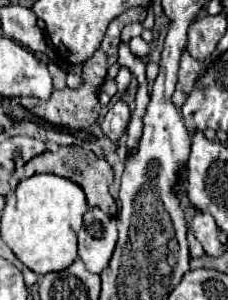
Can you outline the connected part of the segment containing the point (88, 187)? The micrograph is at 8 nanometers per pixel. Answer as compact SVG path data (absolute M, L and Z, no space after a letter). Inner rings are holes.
M62 146L62 148L58 148L56 152L38 154L36 158L32 158L32 162L28 162L28 164L24 166L24 176L28 178L28 176L32 176L32 174L44 174L44 172L48 172L48 174L56 174L56 176L64 176L64 178L68 178L68 180L74 180L74 182L84 190L90 208L92 208L92 206L98 206L98 208L102 208L106 214L116 216L116 202L114 202L114 198L112 198L110 192L108 192L108 186L110 186L112 180L114 180L112 166L110 166L104 158L98 158L94 152L86 152L86 150L82 152L82 150L84 150L84 148L80 148L80 146ZM68 148L72 148L74 154L70 154Z

